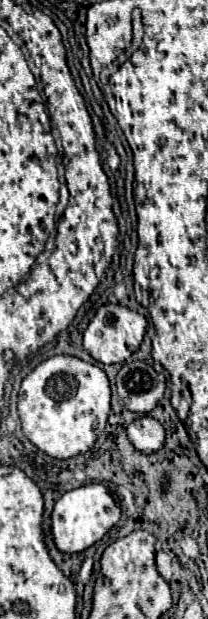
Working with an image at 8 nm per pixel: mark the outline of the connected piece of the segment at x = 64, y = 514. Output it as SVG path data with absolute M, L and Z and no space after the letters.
M88 484L66 492L52 512L52 536L60 552L82 552L96 544L120 520L120 504L104 484Z

